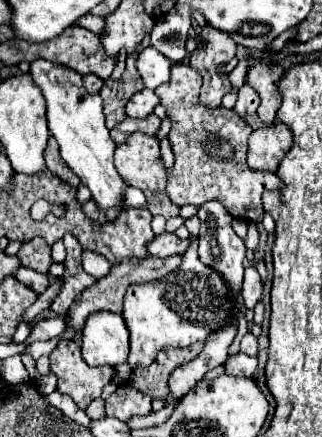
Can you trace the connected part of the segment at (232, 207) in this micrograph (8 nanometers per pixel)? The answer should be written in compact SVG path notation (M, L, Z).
M175 64L169 82L161 84L155 94L171 118L169 140L175 154L173 168L167 170L167 196L177 206L193 204L201 206L209 200L221 202L233 218L245 222L261 222L265 210L261 194L265 190L277 190L283 186L277 174L251 170L245 162L247 138L253 128L235 110L211 110L199 104L201 74L187 64Z

